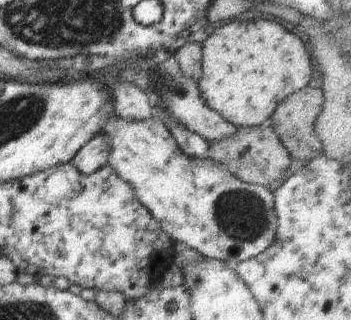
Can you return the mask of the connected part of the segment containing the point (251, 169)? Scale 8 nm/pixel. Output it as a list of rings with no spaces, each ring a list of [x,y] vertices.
[[[253,126],[238,129],[231,137],[211,145],[212,158],[227,167],[237,179],[248,184],[269,188],[271,183],[283,183],[292,157],[271,126]]]

